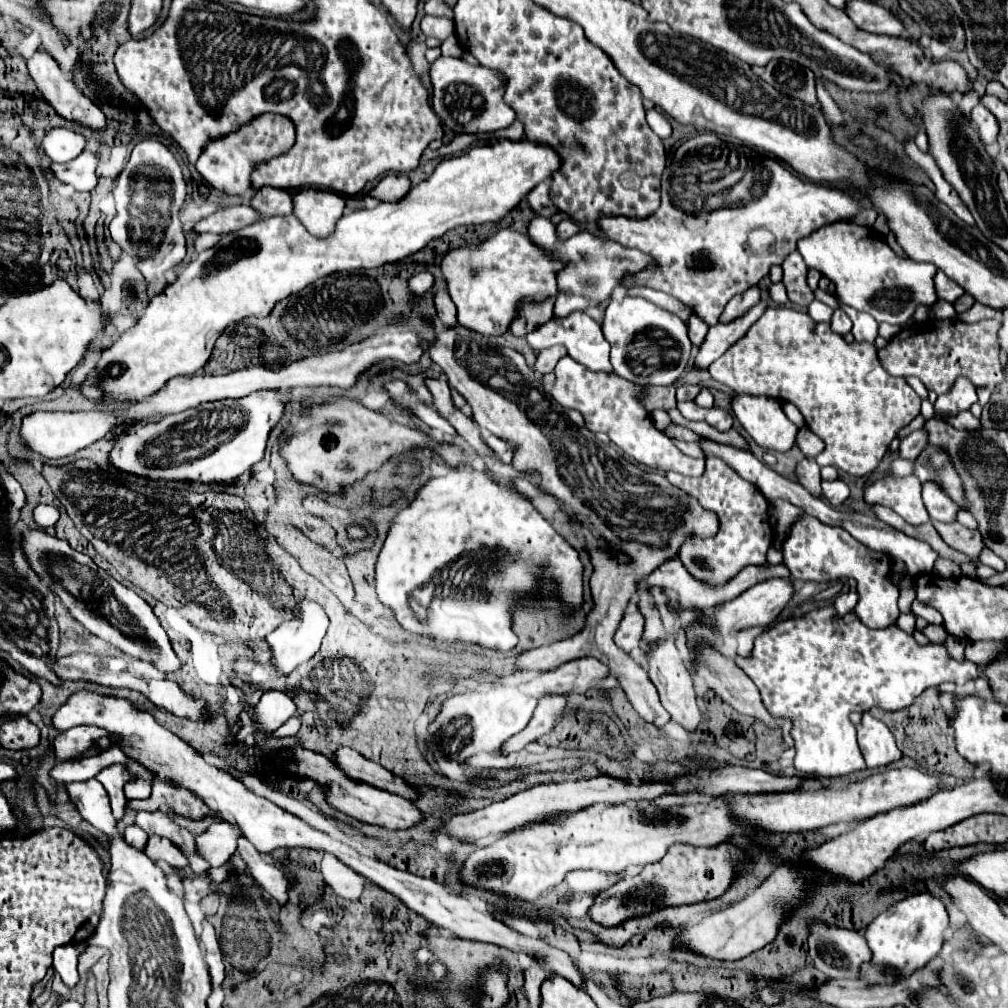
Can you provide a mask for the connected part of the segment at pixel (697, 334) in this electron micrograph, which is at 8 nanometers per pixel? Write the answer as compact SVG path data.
M691 315L691 319L689 319L689 339L691 339L691 343L693 345L701 345L703 343L703 339L705 339L705 335L707 335L707 331L709 331L709 327L707 325L703 325L703 321L699 321L695 315Z

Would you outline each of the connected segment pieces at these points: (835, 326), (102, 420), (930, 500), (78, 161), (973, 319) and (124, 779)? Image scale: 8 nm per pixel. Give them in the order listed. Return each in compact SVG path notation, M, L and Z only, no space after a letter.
M837 309L837 311L833 313L831 329L833 329L835 333L839 333L839 335L845 335L845 333L849 333L849 331L851 331L851 319L845 315L845 311L843 311L843 309Z
M37 411L23 419L21 425L21 439L37 451L39 455L47 459L59 459L77 453L83 447L89 447L91 443L103 439L113 427L117 425L115 417L105 413L49 413L49 411Z
M925 481L925 483L921 483L921 487L923 487L923 503L925 503L931 519L937 519L943 523L955 521L959 507L943 491L943 487L937 481Z
M85 149L73 161L53 163L49 169L59 181L63 181L67 185L73 185L77 191L91 191L97 185L97 173L95 173L97 163L99 163L97 153Z
M975 303L969 311L957 315L957 317L959 317L961 321L965 321L965 323L977 323L977 321L981 321L981 319L993 319L993 317L997 317L997 311L995 311L993 307L983 305L983 303Z
M115 763L109 765L105 769L101 769L95 779L105 787L109 801L111 801L111 809L113 809L113 817L119 821L123 817L125 811L125 795L123 795L123 787L133 781L133 773L127 769L127 765L123 763Z

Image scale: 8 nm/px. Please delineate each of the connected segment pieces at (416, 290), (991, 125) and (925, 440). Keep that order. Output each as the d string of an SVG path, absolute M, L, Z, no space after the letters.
M423 271L423 273L417 273L417 275L413 275L409 281L407 281L407 287L409 287L409 291L411 291L411 295L415 297L415 299L421 299L431 287L433 287L433 275L429 273L429 271Z
M979 103L979 105L973 107L973 111L971 111L971 119L973 119L973 123L979 127L979 135L981 135L983 143L985 143L985 145L995 143L995 139L997 139L997 135L999 135L999 125L997 125L997 119L993 117L993 113Z
M919 429L919 431L907 435L907 437L901 441L899 455L901 455L903 459L911 459L911 461L915 461L915 459L919 457L919 453L921 453L927 445L929 445L929 435L927 435L925 429L923 429L923 431Z

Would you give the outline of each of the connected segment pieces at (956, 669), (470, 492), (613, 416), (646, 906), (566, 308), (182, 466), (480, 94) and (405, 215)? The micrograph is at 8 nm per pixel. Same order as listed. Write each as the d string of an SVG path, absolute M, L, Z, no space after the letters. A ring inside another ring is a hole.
M833 605L813 609L801 617L779 621L755 639L755 647L749 657L737 655L735 665L757 685L765 709L775 719L791 721L791 737L795 739L797 751L795 769L817 777L839 777L865 769L849 713L869 711L871 707L881 707L885 711L903 709L929 687L941 685L945 681L965 685L967 681L975 681L979 677L979 667L975 663L969 659L953 659L945 645L919 645L913 635L901 631L897 625L869 629L853 611L847 615L837 615Z
M431 465L433 479L429 479L389 527L385 545L377 559L377 593L381 603L391 607L397 621L413 633L427 633L441 641L471 641L489 649L509 651L517 645L517 635L511 631L511 611L515 599L537 595L539 577L551 577L557 589L557 599L563 601L565 611L583 603L583 565L579 553L551 527L547 519L515 489L497 485L485 471L471 467L451 469L447 465ZM431 593L429 605L423 613L423 595Z
M571 357L559 359L555 367L555 385L551 389L551 397L563 407L563 409L577 409L585 417L586 426L597 433L607 433L609 439L621 447L629 457L635 461L661 469L661 471L677 471L681 475L699 477L705 470L705 459L693 459L683 455L673 441L655 429L649 411L639 401L639 393L645 391L643 385L631 383L627 379L619 379L615 373L605 371L591 371L585 365L573 361Z
M673 845L667 855L647 865L639 875L619 881L605 893L597 895L591 905L591 917L599 925L615 927L629 917L641 917L653 913L661 907L669 905L689 905L699 901L709 901L725 893L731 885L739 863L743 863L743 855L733 845L717 845L717 847L691 847L691 845Z
M535 215L529 221L527 235L537 247L547 251L547 255L551 259L557 259L557 261L565 263L565 267L557 271L557 285L559 287L557 287L555 315L559 315L559 317L569 315L569 313L577 311L579 307L583 307L583 311L585 311L589 307L597 307L597 305L609 301L613 289L617 285L621 285L627 275L639 273L639 271L643 271L651 265L649 255L645 255L637 249L621 247L615 241L605 241L605 239L601 239L601 237L589 233L589 231L579 231L577 235L563 241L563 239L557 237L555 225L541 215Z
M257 391L241 399L203 403L195 409L167 415L159 423L147 423L131 429L115 441L109 461L121 471L135 471L149 479L229 483L263 459L269 433L281 421L289 401L289 395Z
M439 57L431 65L433 109L441 123L463 133L493 133L509 127L515 121L515 111L503 101L505 77L501 71L483 65L469 65L457 57Z
M501 139L493 145L475 145L461 157L443 159L427 181L415 185L397 203L379 203L375 209L361 209L357 213L343 215L343 219L339 219L337 223L335 235L327 239L313 237L295 215L265 217L251 227L235 231L221 239L215 247L199 253L199 257L187 265L187 269L175 279L175 283L167 285L163 293L149 301L147 311L137 321L137 325L125 331L115 345L103 351L97 367L83 381L81 391L87 399L93 401L99 401L103 395L113 397L115 401L143 401L145 397L159 391L169 379L179 375L189 377L197 373L209 361L213 345L227 329L227 325L233 325L247 317L267 317L277 301L299 293L325 275L351 269L375 269L385 263L395 263L421 251L429 241L445 235L449 229L455 229L459 225L497 223L513 207L517 207L535 185L551 179L551 175L559 171L561 163L563 161L559 153L545 143L529 139ZM113 365L115 381L109 381L109 367Z

